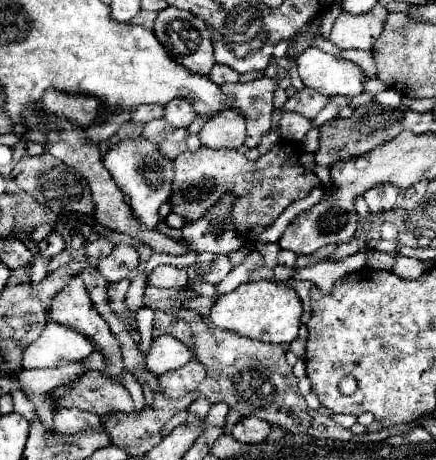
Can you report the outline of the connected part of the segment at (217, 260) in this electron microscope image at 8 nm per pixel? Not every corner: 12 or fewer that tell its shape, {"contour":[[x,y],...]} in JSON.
{"contour":[[197,254],[189,279],[219,283],[233,269],[229,255]]}

